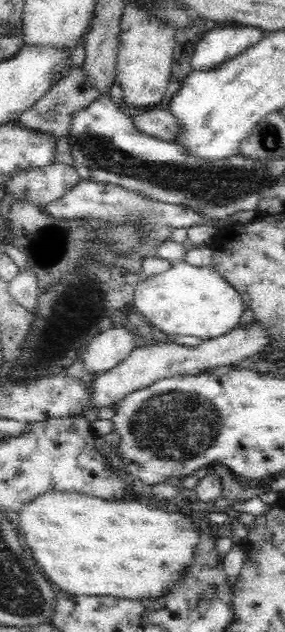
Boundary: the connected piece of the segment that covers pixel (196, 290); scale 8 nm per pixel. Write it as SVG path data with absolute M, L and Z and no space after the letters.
M179 261L160 274L142 276L135 285L134 311L142 314L160 334L197 336L203 341L218 338L240 326L244 312L240 295L211 267L192 266Z

